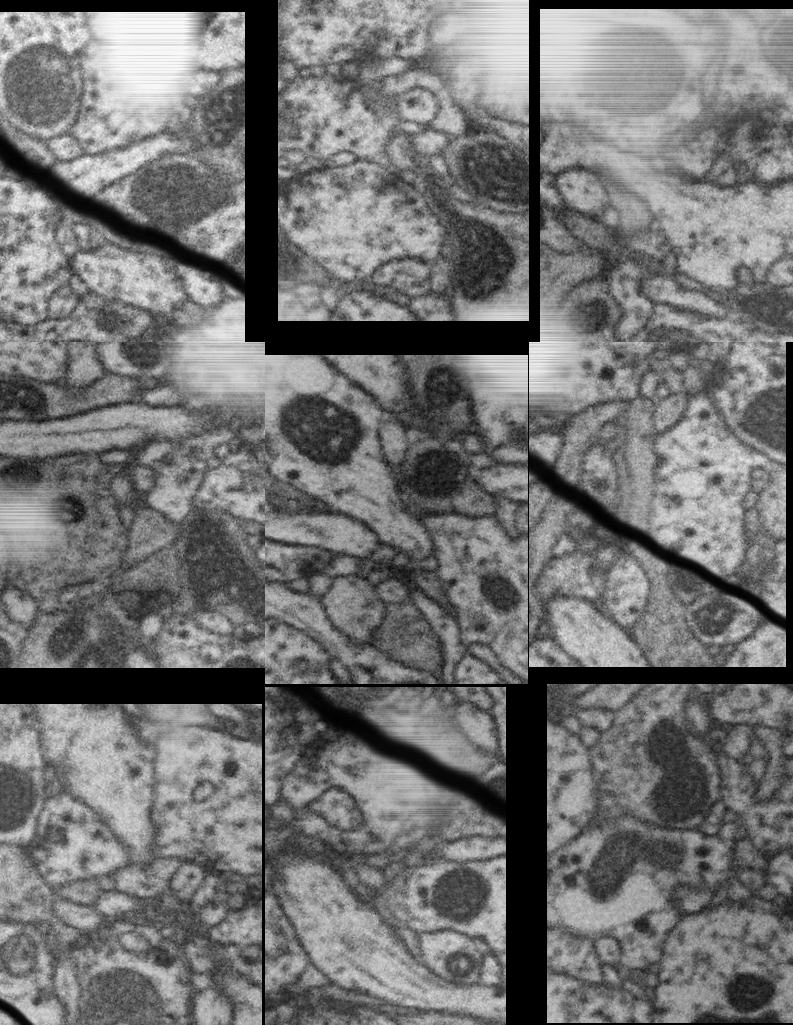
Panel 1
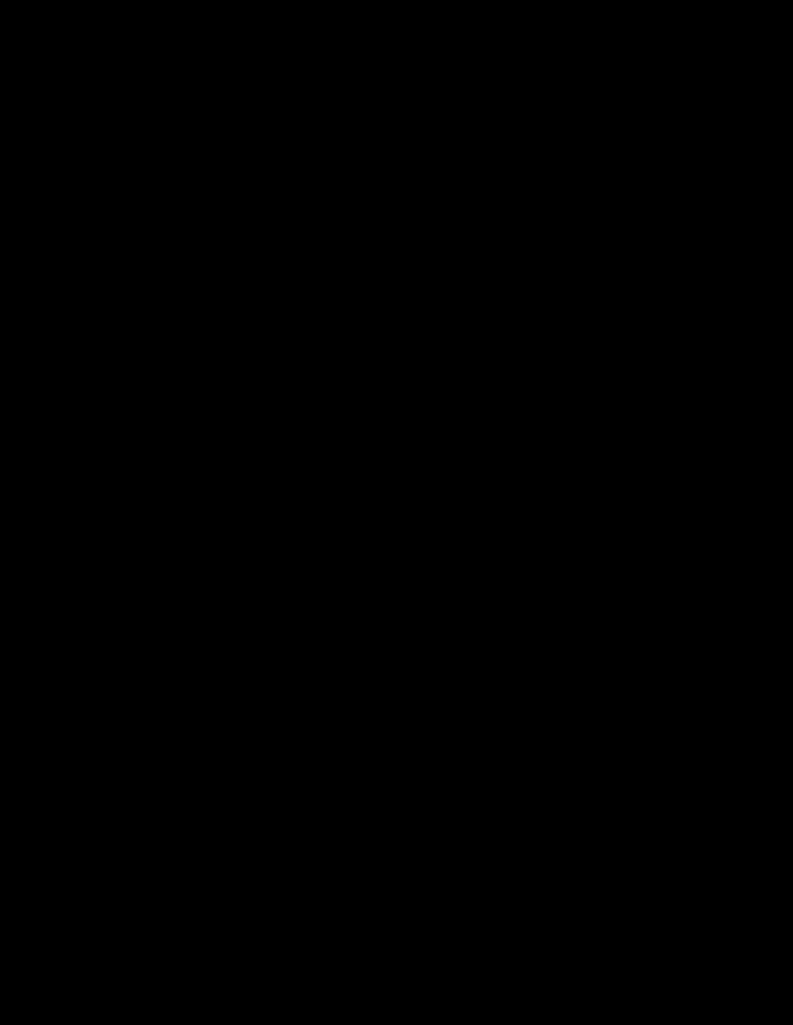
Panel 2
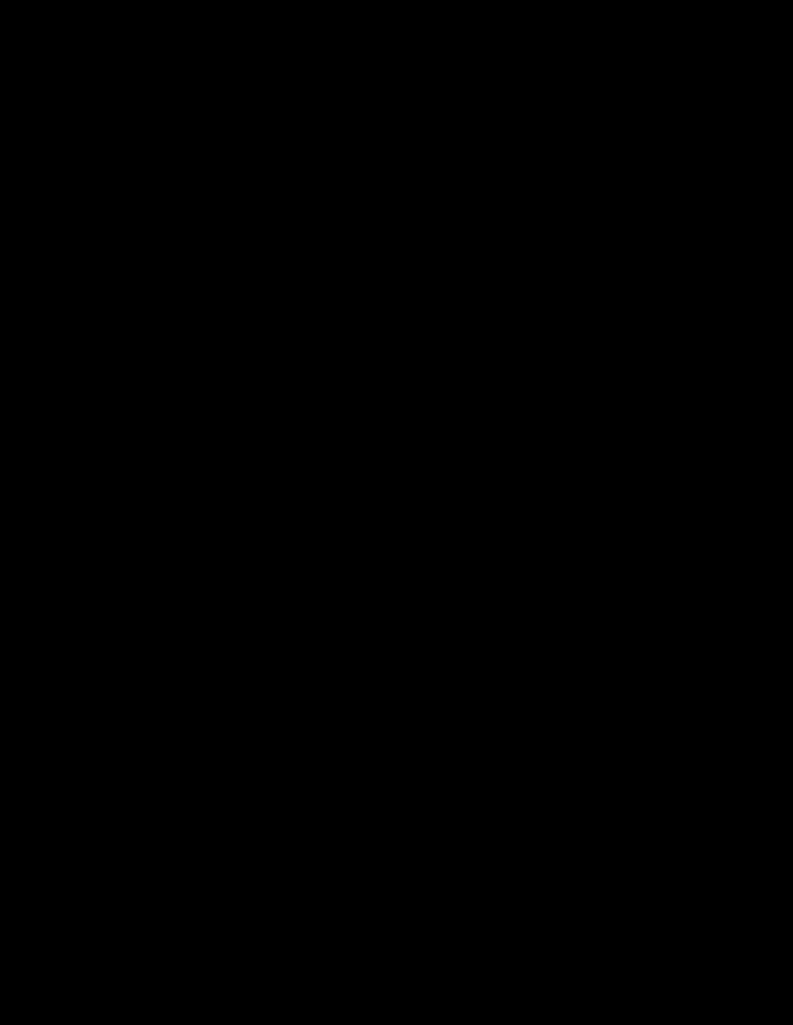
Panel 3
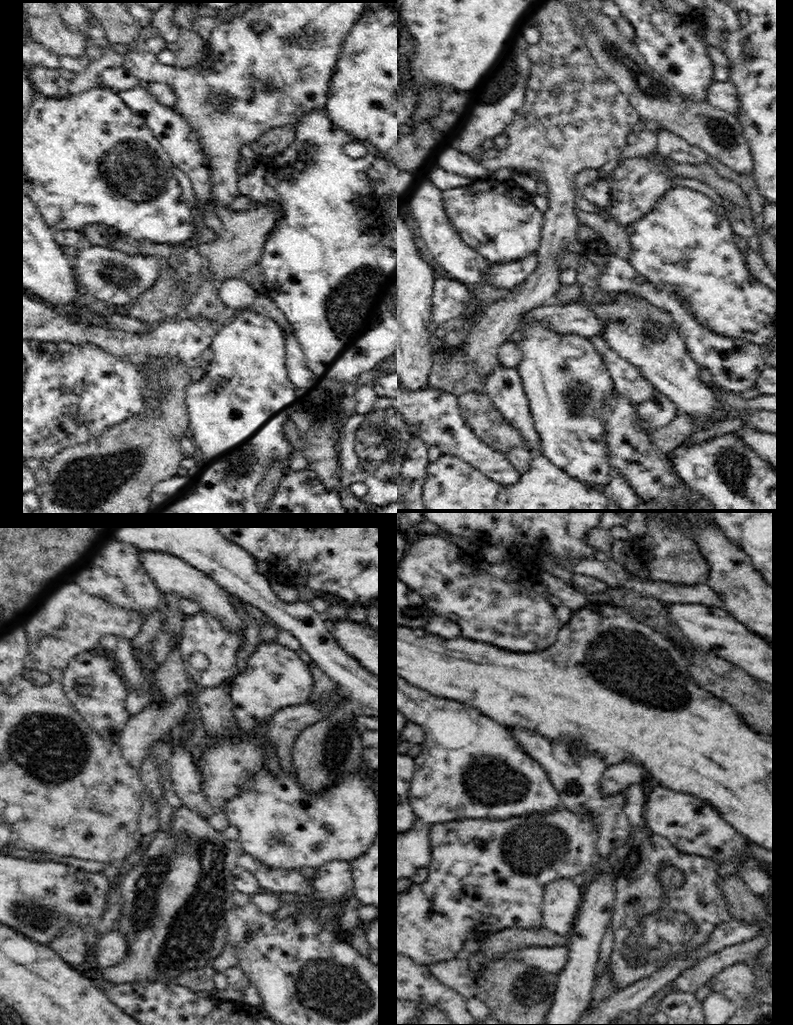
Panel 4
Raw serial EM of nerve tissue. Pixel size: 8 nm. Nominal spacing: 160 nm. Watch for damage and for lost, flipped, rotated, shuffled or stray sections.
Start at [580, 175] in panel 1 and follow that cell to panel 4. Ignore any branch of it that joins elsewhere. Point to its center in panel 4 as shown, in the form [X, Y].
[563, 899]

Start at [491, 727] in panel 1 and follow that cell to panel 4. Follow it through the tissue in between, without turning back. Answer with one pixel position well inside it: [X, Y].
[504, 386]

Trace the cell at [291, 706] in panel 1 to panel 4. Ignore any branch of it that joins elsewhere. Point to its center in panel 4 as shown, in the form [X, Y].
[244, 414]

